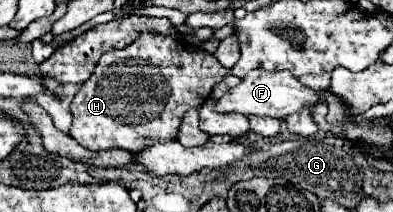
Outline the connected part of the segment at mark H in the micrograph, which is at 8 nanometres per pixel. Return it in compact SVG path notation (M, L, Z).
M144 32L130 46L104 54L96 64L94 74L80 86L70 106L74 114L70 136L88 150L122 148L130 152L154 146L158 142L176 140L184 114L192 108L200 108L206 98L210 98L212 88L224 80L224 74L228 76L230 68L224 68L216 56L204 52L202 48L190 48L176 38Z

